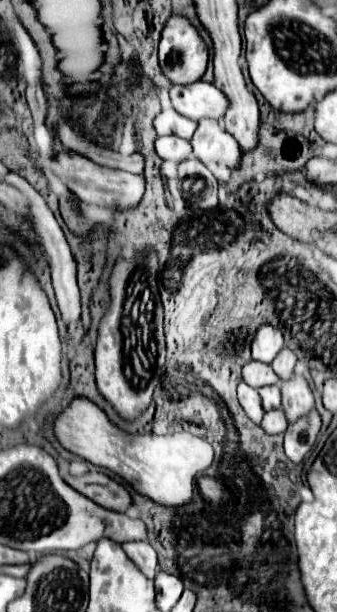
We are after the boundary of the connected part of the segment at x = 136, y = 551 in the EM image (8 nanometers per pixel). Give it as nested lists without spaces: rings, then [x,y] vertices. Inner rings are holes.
[[[130,541],[122,545],[124,553],[140,567],[140,571],[154,579],[158,573],[158,559],[156,559],[156,551],[150,547],[148,541]]]

